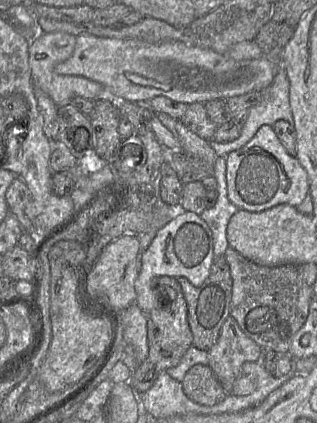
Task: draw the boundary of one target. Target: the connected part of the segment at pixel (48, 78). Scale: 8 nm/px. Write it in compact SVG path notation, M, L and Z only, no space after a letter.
M65 32L39 33L33 41L29 41L29 66L34 87L45 92L57 105L70 103L71 99L80 96L89 100L112 99L112 95L98 82L81 76L60 75L55 72L55 66L68 58L74 52L76 36Z

